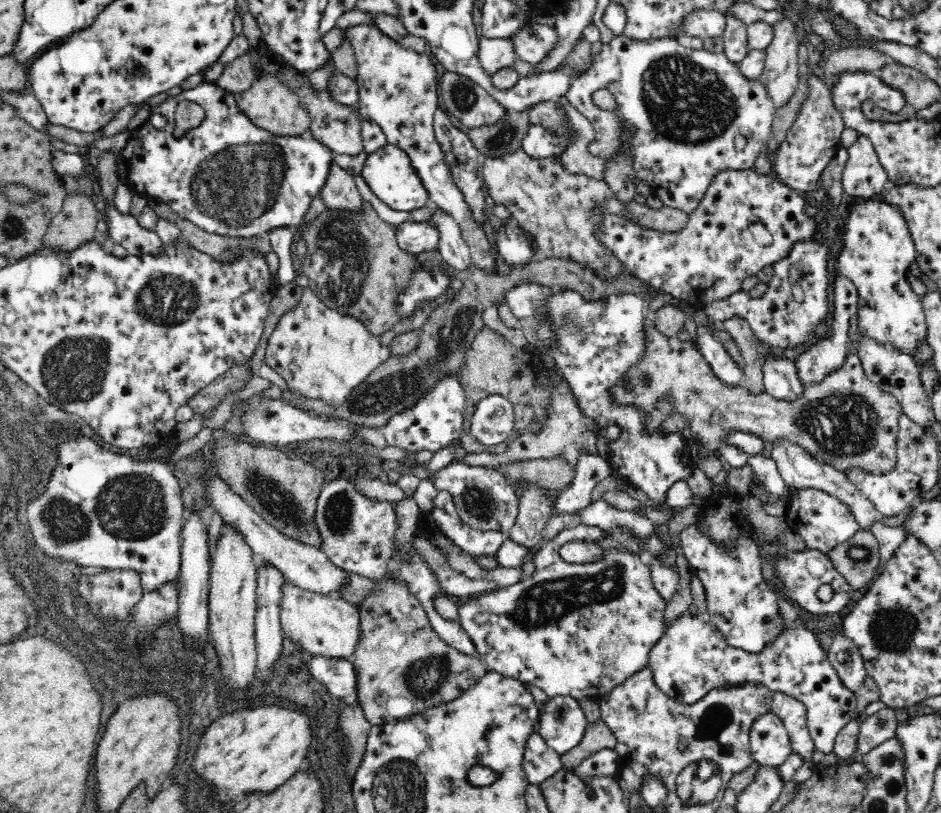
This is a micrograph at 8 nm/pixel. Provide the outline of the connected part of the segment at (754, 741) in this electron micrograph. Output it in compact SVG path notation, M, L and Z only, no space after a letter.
M772 710L752 722L748 736L751 758L762 767L780 766L793 754L786 726Z

